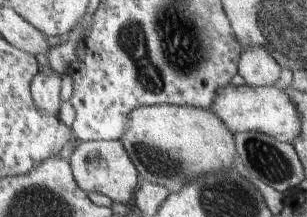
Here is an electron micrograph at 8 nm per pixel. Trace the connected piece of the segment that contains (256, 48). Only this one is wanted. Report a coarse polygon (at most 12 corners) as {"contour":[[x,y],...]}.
{"contour":[[251,45],[239,74],[253,86],[277,86],[283,67],[263,45]]}

